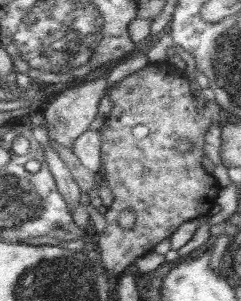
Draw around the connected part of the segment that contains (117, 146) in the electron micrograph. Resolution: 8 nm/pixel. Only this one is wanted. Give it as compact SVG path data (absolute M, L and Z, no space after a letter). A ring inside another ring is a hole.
M169 61L163 62L150 62L143 69L139 69L139 71L135 71L135 73L131 73L131 75L127 75L127 77L123 77L121 81L117 81L112 87L108 87L106 90L106 96L109 97L109 101L113 103L111 107L111 112L109 116L105 117L105 122L103 127L99 129L100 131L100 139L102 142L101 145L101 160L102 167L101 173L105 175L105 179L107 179L107 185L109 185L109 191L111 191L111 195L113 195L113 204L111 207L104 210L104 216L107 222L107 226L103 230L102 233L99 233L99 241L97 241L96 249L99 253L98 260L99 263L102 264L102 267L107 271L108 274L123 274L126 270L131 270L131 263L135 261L138 257L145 256L147 251L153 251L155 245L163 239L167 239L182 223L185 221L193 220L196 218L200 218L201 216L205 216L209 213L212 207L216 204L217 195L219 195L219 191L221 186L215 180L212 174L207 172L201 161L204 158L204 147L205 147L205 133L209 127L213 127L213 125L219 126L219 111L221 109L220 105L215 101L207 101L206 105L203 109L197 108L197 101L195 99L195 95L192 94L190 89L189 80L186 77L183 77L184 73L173 69L172 64ZM137 125L145 125L149 131L147 131L147 135L145 137L135 137L133 135L133 127L137 127ZM179 139L189 139L194 147L189 152L181 152L176 149L177 141ZM125 209L131 209L134 211L136 218L134 226L131 229L121 229L119 223L117 222L119 219L120 213Z

